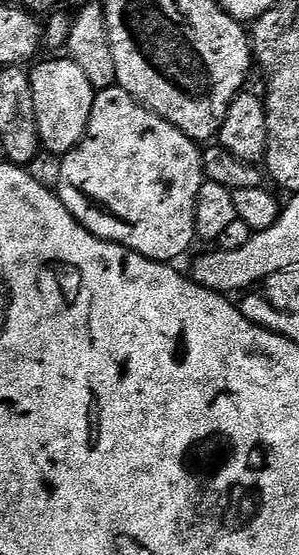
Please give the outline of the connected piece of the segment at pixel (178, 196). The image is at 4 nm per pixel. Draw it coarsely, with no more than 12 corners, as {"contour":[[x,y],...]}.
{"contour":[[126,89],[94,96],[55,192],[88,233],[173,263],[203,153]]}

